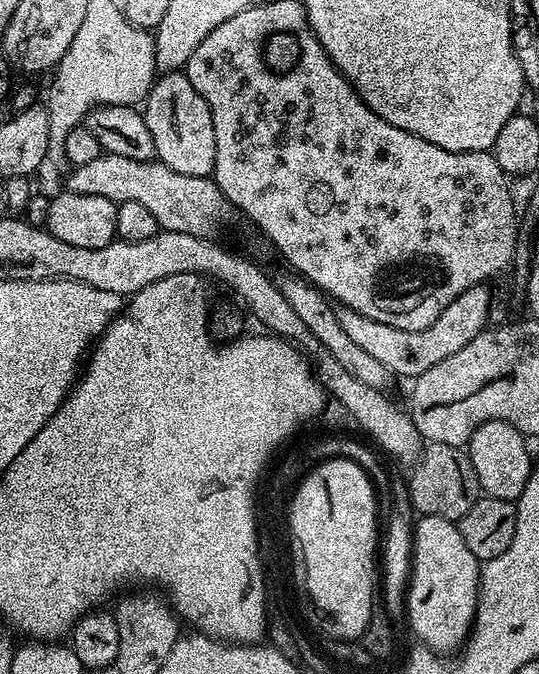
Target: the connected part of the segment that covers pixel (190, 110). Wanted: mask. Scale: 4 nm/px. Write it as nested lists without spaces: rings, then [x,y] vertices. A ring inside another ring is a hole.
[[[183,71],[166,72],[155,77],[155,83],[142,104],[142,115],[154,138],[155,159],[178,170],[178,174],[211,177],[216,171],[214,118],[210,106]]]

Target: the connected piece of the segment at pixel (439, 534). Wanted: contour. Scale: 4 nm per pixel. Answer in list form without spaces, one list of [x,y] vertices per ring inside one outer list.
[[[420,516],[415,521],[406,619],[412,623],[421,645],[434,652],[452,654],[467,640],[474,623],[476,603],[480,601],[481,567],[481,561],[470,554],[453,521],[437,516]]]

